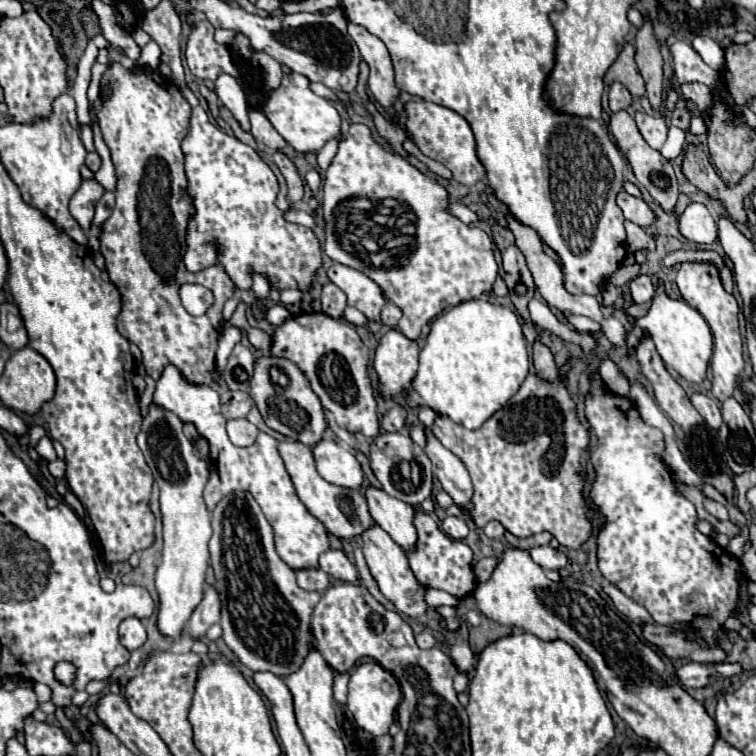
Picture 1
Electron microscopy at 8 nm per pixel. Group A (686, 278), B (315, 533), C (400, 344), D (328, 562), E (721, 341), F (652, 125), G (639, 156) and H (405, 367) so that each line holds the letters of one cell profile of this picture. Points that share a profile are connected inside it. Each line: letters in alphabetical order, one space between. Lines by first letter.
A E
B
C H
D
F
G

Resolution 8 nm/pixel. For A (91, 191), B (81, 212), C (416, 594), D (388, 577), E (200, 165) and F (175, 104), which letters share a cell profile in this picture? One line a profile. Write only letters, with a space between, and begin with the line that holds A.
A B
C D
E
F

